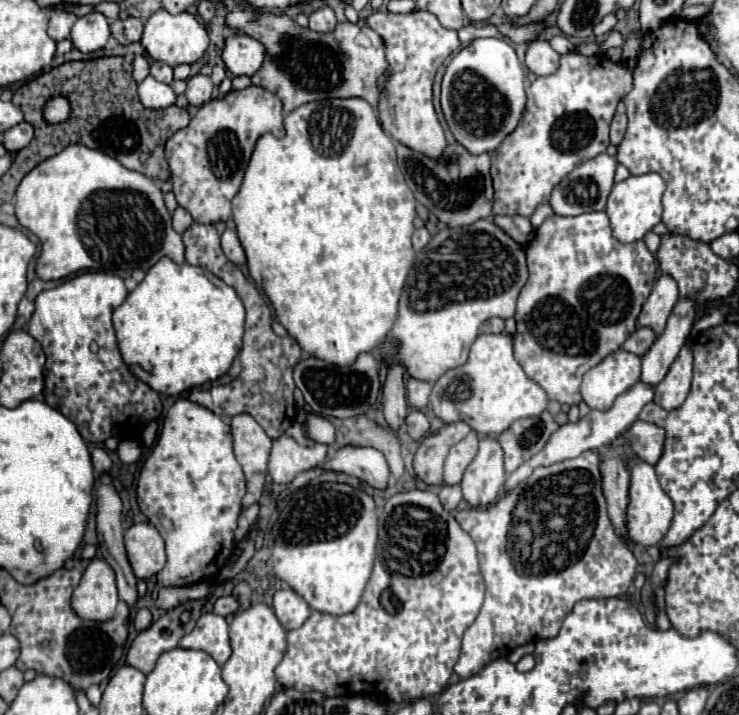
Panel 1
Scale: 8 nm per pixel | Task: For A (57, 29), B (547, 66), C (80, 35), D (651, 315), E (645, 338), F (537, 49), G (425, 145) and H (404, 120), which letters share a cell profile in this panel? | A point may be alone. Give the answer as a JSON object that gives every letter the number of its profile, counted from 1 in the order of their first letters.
{"A":1,"B":2,"C":3,"D":4,"E":5,"F":2,"G":6,"H":6}

